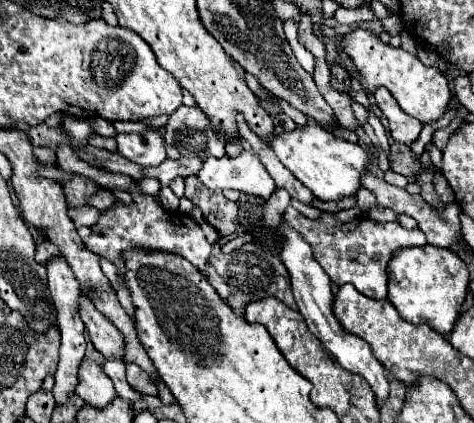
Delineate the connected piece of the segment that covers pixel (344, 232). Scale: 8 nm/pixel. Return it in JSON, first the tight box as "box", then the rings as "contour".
{"box":[284,207,428,299],"contour":[[[288,207],[284,213],[284,223],[310,243],[314,259],[324,267],[336,285],[352,283],[362,295],[372,299],[386,299],[388,263],[392,255],[402,247],[424,247],[428,243],[426,235],[418,227],[404,229],[396,221],[382,225],[360,217],[350,223],[338,223],[330,213],[324,213],[320,219],[306,219],[300,211]]]}

